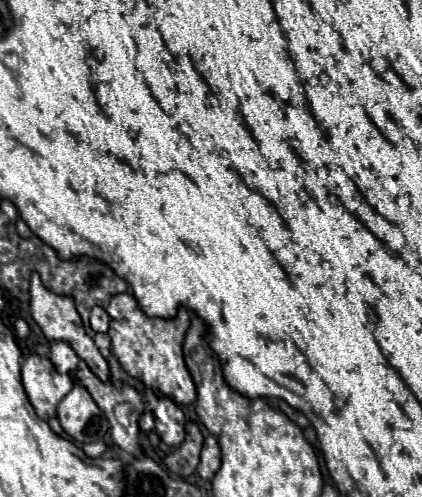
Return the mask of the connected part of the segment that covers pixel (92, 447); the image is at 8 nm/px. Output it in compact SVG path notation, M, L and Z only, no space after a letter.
M92 442L92 444L84 444L82 450L84 450L84 454L88 458L100 458L104 454L104 450L106 450L106 444L104 442Z

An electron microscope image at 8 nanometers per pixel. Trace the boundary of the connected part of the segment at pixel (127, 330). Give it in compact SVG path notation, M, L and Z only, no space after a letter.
M118 294L110 300L106 312L110 316L108 336L112 342L112 354L118 358L120 366L132 378L142 380L144 386L170 396L176 404L192 404L196 400L196 386L182 356L182 342L190 328L190 314L186 308L180 308L174 320L150 318L140 310L132 294Z

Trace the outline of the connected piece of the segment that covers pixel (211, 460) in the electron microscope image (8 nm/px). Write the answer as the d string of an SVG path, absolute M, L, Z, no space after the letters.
M206 436L204 438L204 448L200 454L200 464L198 464L198 474L204 480L210 480L216 470L220 468L220 446L218 440L214 436Z

